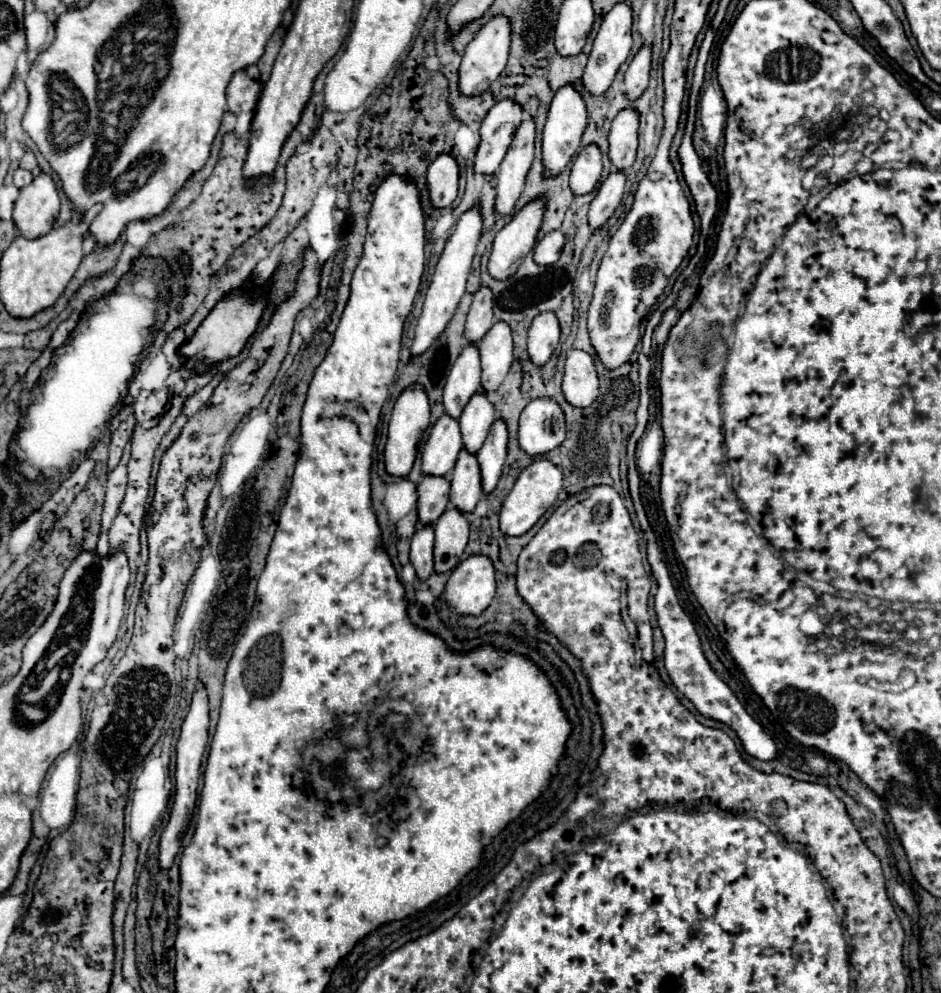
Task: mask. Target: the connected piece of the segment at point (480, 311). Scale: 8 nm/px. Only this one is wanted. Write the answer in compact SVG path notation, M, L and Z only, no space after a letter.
M480 288L474 296L474 302L470 306L466 326L464 326L464 336L470 344L478 344L488 328L492 328L494 316L492 316L492 292L488 288Z

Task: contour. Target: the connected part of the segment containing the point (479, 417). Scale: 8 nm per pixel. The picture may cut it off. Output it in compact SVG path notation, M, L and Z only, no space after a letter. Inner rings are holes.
M482 390L476 392L458 420L462 430L464 450L476 454L482 448L494 420L496 420L494 404L488 402L488 396Z

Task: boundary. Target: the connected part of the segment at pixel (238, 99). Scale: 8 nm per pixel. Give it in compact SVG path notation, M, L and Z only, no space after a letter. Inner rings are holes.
M252 64L248 68L238 70L226 90L226 100L228 100L228 110L234 114L240 112L254 112L258 98L260 98L260 72Z

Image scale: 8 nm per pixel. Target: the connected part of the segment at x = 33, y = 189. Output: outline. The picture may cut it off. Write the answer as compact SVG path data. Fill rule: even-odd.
M40 172L34 176L32 184L20 190L14 204L12 220L16 228L26 238L38 238L52 230L60 212L60 196L54 180Z

